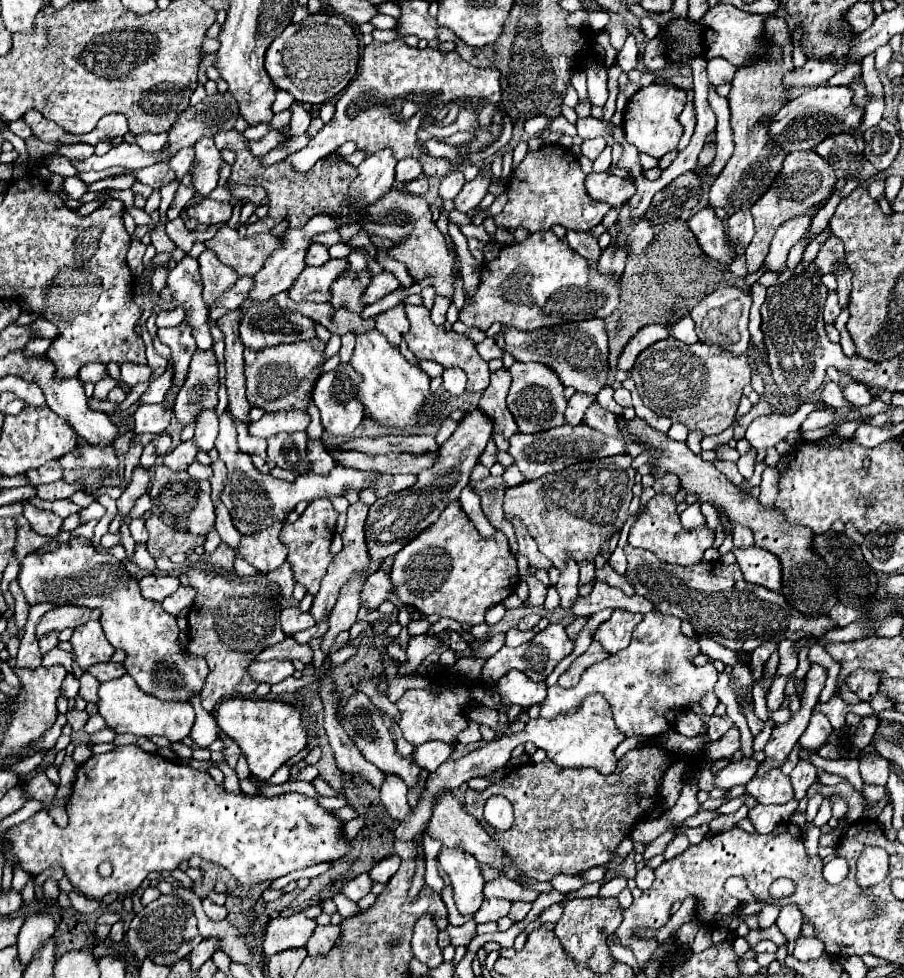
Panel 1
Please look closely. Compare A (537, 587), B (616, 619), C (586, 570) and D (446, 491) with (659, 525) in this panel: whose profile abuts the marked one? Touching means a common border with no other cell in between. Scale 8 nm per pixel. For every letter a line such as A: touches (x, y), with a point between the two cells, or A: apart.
A: apart
B: apart
C: apart
D: apart

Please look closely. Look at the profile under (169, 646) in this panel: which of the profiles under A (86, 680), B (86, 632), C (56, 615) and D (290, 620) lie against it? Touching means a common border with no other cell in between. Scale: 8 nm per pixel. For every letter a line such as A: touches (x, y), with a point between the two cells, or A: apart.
A: apart
B: touches (105, 635)
C: touches (84, 606)
D: apart

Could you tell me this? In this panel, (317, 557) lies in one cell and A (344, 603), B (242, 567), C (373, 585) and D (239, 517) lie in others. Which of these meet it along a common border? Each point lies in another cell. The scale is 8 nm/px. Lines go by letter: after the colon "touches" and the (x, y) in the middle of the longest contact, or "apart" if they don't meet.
A: apart
B: apart
C: apart
D: touches (320, 498)

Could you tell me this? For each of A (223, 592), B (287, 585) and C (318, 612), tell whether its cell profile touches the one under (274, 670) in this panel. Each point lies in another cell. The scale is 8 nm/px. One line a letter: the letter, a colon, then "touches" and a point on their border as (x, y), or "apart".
A: touches (249, 674)
B: apart
C: apart

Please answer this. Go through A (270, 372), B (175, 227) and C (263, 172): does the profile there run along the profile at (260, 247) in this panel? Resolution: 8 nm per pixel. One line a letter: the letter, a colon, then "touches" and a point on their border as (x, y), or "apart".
A: apart
B: touches (214, 235)
C: touches (259, 233)

